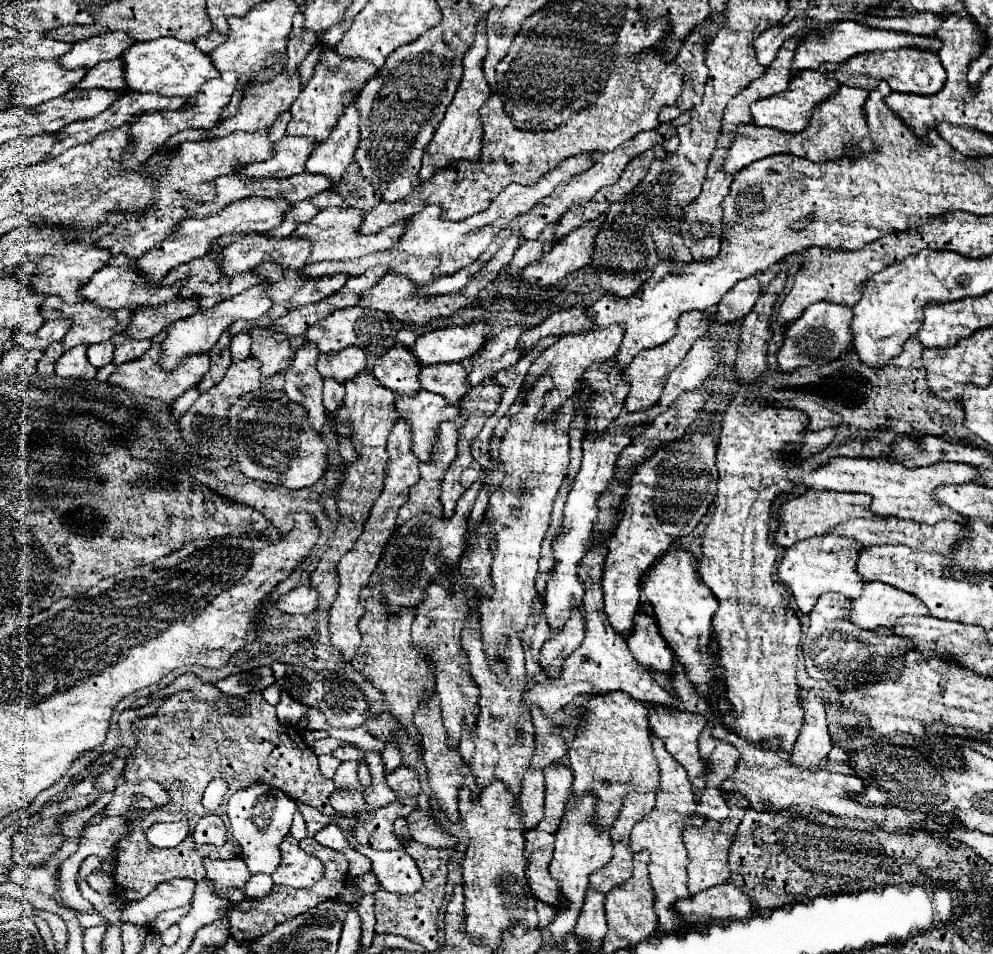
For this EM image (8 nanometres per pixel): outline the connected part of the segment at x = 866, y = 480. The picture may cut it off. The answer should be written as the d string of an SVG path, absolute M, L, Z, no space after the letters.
M835 457L827 465L811 471L803 483L815 491L843 491L843 493L869 493L873 495L871 511L877 515L889 515L899 519L911 519L927 525L935 525L941 519L965 521L961 515L949 507L937 505L933 501L933 491L941 485L963 485L971 483L977 477L977 469L963 463L935 463L929 467L907 469L899 463L887 459L847 459Z

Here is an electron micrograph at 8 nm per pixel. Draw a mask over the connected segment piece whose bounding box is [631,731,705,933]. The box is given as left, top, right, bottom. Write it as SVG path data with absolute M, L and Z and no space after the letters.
M651 731L651 743L653 743L653 755L659 763L659 791L657 791L657 803L653 807L653 811L643 817L631 831L631 849L643 851L647 849L651 855L649 861L649 879L651 885L655 889L655 911L659 915L659 933L677 933L679 929L683 929L683 921L679 921L679 917L675 917L675 911L671 909L671 905L677 899L683 899L689 895L687 891L687 849L683 845L681 833L683 829L693 823L693 825L701 825L705 819L697 813L697 799L695 799L695 791L691 787L691 781L687 777L687 771L673 761L673 757L665 751L663 741Z

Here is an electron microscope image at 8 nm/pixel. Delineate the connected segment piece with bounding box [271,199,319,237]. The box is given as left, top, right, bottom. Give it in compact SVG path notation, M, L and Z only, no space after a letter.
M305 199L305 201L301 201L301 203L295 203L293 209L291 209L291 213L283 219L283 225L277 227L275 231L271 231L271 235L273 235L273 237L289 237L289 235L297 229L297 225L307 223L307 221L313 219L317 213L319 213L319 207L317 207L311 199Z

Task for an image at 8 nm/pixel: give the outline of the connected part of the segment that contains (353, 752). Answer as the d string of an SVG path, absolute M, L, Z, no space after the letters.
M343 745L335 749L332 754L341 761L348 761L358 757L358 754L362 753L350 745Z

